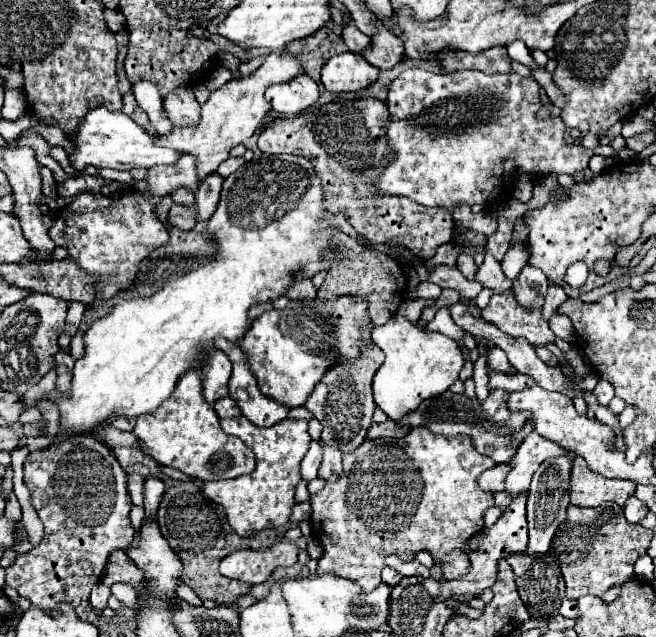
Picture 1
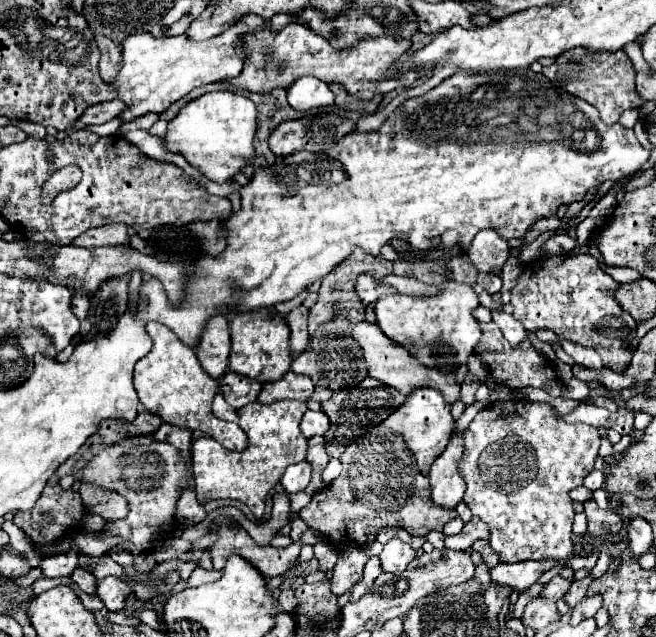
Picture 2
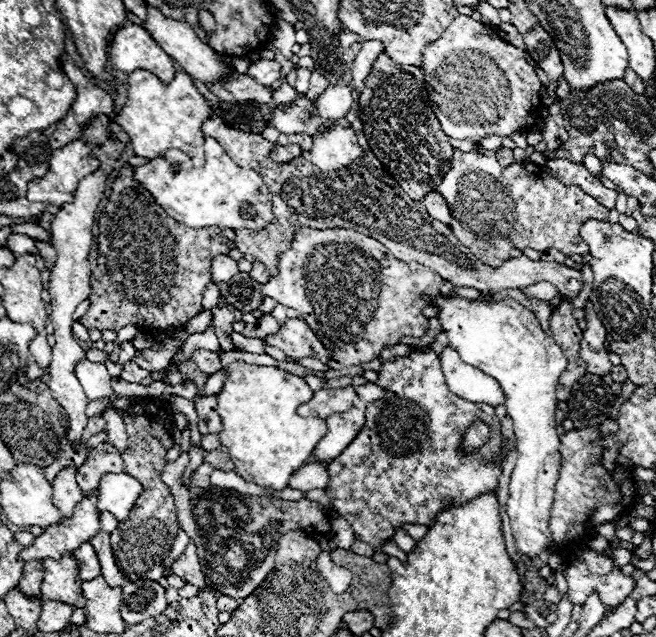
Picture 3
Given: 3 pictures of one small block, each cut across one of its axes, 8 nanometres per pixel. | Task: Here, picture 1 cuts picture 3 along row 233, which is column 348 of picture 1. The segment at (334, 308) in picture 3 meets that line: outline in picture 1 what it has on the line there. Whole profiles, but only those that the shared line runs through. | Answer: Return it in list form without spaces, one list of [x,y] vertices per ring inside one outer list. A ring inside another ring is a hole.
[[[342,296],[334,302],[290,302],[286,310],[264,312],[256,318],[238,346],[248,358],[260,392],[294,408],[306,402],[330,364],[358,356],[362,340],[370,342],[370,330],[372,324],[366,318],[366,302],[362,298]]]

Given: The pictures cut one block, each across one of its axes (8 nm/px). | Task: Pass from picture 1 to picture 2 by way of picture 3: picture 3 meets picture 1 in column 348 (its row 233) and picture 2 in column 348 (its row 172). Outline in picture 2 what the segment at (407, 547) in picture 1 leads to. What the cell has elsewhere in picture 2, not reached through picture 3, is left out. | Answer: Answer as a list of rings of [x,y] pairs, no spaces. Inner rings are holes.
[[[432,388],[414,390],[402,408],[344,450],[340,456],[342,474],[316,492],[298,516],[308,528],[324,534],[326,542],[338,552],[374,542],[376,532],[382,528],[404,528],[412,536],[442,530],[458,514],[456,510],[438,508],[430,500],[428,472],[432,460],[448,446],[452,432],[454,418],[442,394]]]

